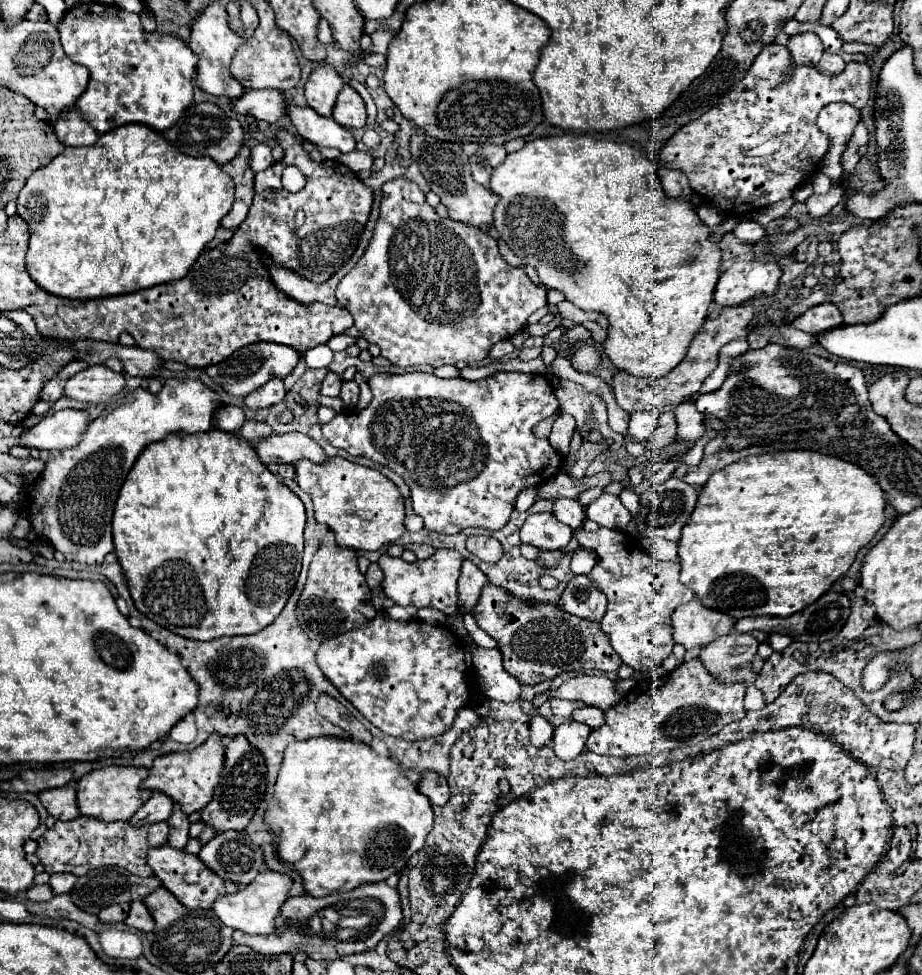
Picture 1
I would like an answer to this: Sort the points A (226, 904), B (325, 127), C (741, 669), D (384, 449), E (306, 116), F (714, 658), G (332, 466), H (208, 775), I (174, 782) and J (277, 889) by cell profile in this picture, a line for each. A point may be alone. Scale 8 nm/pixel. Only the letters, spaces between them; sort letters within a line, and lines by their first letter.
A J
B E
C F
D
G
H I

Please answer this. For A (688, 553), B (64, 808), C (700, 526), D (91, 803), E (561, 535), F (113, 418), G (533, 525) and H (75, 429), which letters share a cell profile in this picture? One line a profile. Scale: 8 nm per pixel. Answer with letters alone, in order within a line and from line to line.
A C
B
D
E G
F
H

